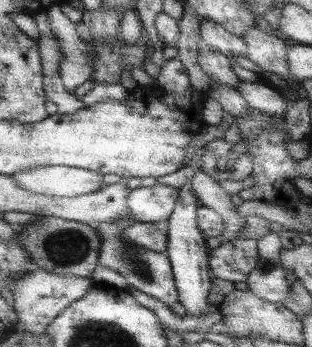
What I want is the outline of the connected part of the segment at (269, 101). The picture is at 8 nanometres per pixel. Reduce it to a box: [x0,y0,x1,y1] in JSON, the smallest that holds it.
[236,81,290,116]

